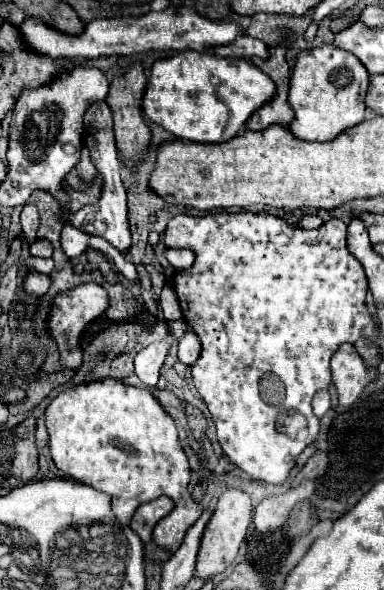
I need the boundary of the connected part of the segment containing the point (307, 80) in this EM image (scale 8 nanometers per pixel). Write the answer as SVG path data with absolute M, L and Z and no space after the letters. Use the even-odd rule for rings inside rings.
M320 45L310 51L302 51L296 59L296 67L290 77L290 105L296 119L290 131L304 141L332 141L348 127L356 127L364 121L366 105L364 95L368 91L368 71L348 51L334 45Z

